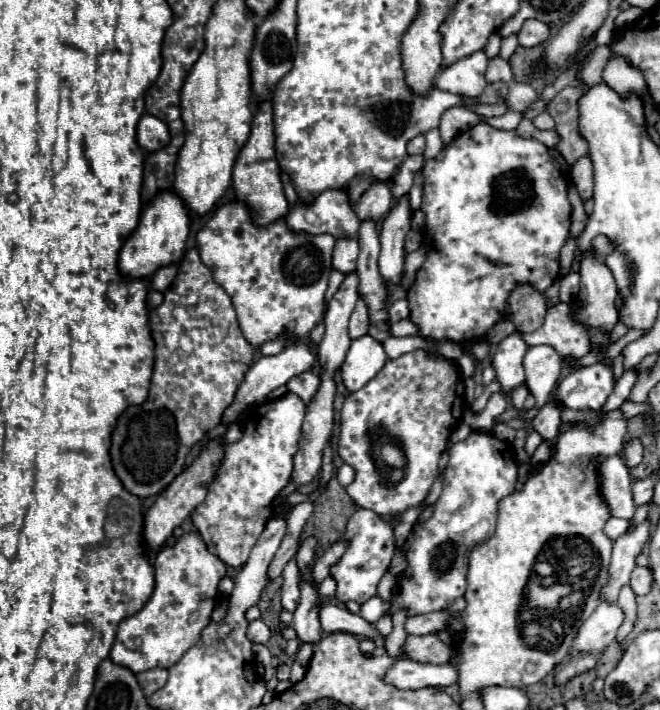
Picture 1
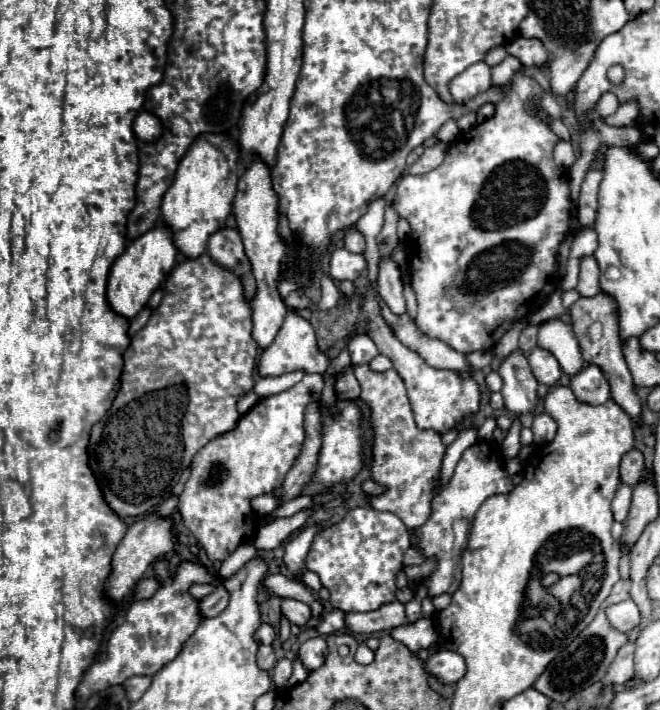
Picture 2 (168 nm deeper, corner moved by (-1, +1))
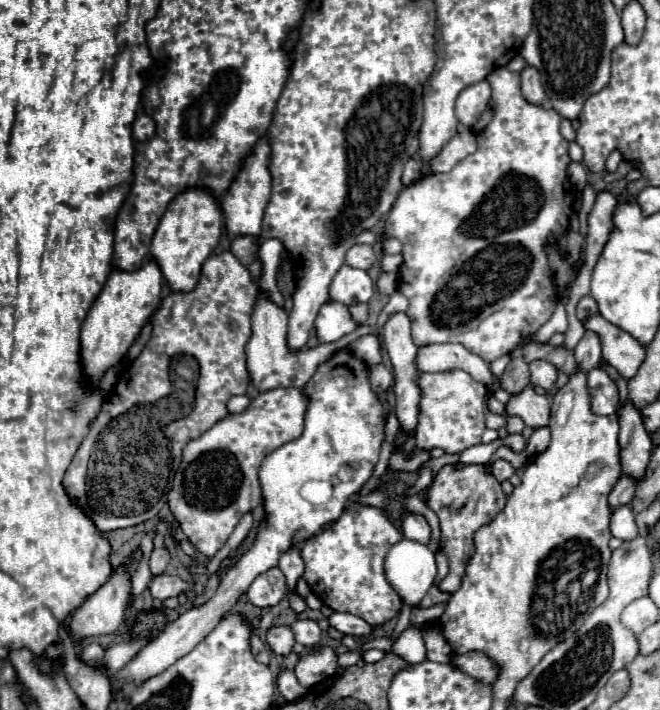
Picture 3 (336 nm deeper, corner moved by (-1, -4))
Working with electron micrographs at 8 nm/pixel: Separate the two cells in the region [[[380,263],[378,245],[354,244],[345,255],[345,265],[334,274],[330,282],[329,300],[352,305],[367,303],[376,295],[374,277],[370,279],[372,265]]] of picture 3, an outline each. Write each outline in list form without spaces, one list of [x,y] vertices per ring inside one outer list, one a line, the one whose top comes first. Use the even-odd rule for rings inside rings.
[[[354,244],[345,255],[345,264],[355,269],[370,272],[372,265],[378,267],[380,263],[378,245]]]
[[[348,264],[342,265],[330,282],[329,300],[347,306],[367,303],[376,295],[376,281],[374,277],[370,279],[371,275],[370,272],[355,269]]]

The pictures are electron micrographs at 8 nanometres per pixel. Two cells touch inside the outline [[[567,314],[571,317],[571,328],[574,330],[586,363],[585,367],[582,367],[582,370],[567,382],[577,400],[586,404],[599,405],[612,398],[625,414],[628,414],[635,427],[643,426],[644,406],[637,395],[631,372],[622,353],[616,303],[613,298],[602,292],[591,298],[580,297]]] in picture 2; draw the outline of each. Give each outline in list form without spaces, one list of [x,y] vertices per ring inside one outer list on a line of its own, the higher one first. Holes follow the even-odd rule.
[[[600,292],[591,298],[579,298],[568,310],[571,317],[571,328],[578,340],[586,364],[599,366],[608,380],[611,388],[611,398],[628,414],[635,427],[643,426],[643,405],[637,395],[631,372],[622,353],[621,338],[619,335],[616,303],[611,296]]]
[[[586,364],[585,367],[582,367],[582,370],[578,372],[578,374],[569,378],[567,383],[569,388],[574,391],[574,395],[576,395],[579,402],[599,405],[604,404],[609,398],[611,398],[611,388],[609,382],[604,377],[600,367],[594,364]]]

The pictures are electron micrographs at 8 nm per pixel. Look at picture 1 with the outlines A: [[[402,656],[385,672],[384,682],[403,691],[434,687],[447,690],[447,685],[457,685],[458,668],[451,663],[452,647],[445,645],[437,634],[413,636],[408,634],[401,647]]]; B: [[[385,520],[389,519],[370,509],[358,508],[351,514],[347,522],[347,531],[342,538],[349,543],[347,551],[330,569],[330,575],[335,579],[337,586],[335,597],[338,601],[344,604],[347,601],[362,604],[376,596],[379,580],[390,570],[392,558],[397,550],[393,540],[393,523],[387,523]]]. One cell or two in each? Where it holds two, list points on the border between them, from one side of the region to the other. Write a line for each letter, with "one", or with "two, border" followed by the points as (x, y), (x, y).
A: two, border (402, 656), (406, 655), (413, 660), (430, 664), (443, 664), (450, 661)
B: one

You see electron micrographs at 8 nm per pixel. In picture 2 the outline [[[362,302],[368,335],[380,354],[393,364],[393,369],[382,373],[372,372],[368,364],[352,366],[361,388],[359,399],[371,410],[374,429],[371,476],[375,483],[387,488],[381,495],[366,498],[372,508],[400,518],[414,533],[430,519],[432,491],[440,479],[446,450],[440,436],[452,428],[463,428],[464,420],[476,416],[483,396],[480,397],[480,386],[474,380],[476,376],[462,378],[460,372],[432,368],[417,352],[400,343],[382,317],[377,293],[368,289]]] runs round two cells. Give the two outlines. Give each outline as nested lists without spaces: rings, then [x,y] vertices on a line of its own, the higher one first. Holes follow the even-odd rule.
[[[368,289],[362,296],[361,310],[363,317],[368,321],[368,335],[374,340],[378,351],[389,358],[393,364],[393,370],[398,372],[406,387],[409,405],[412,409],[413,419],[422,430],[432,430],[438,434],[446,434],[452,428],[463,428],[464,420],[478,414],[483,396],[480,397],[480,386],[476,384],[476,376],[471,375],[462,378],[460,372],[447,369],[436,369],[426,364],[426,361],[406,348],[398,338],[392,334],[387,322],[382,317],[377,293]]]
[[[368,364],[353,365],[353,373],[360,384],[359,399],[371,410],[371,425],[373,426],[374,442],[371,451],[371,476],[375,483],[383,485],[385,493],[373,497],[366,496],[370,506],[378,511],[395,516],[402,520],[406,528],[414,533],[423,526],[431,515],[432,491],[440,479],[440,470],[443,464],[446,447],[442,444],[441,434],[432,430],[422,430],[413,419],[412,409],[409,405],[406,387],[396,370],[387,372],[372,372]]]

